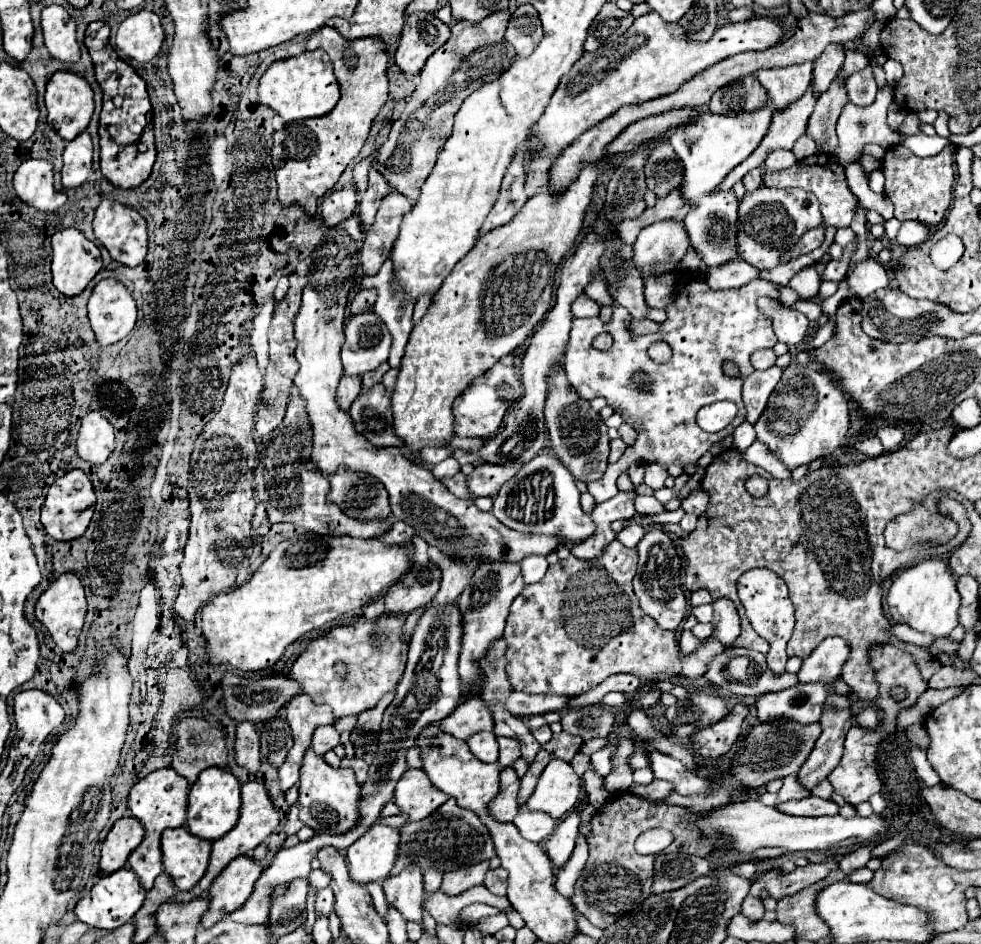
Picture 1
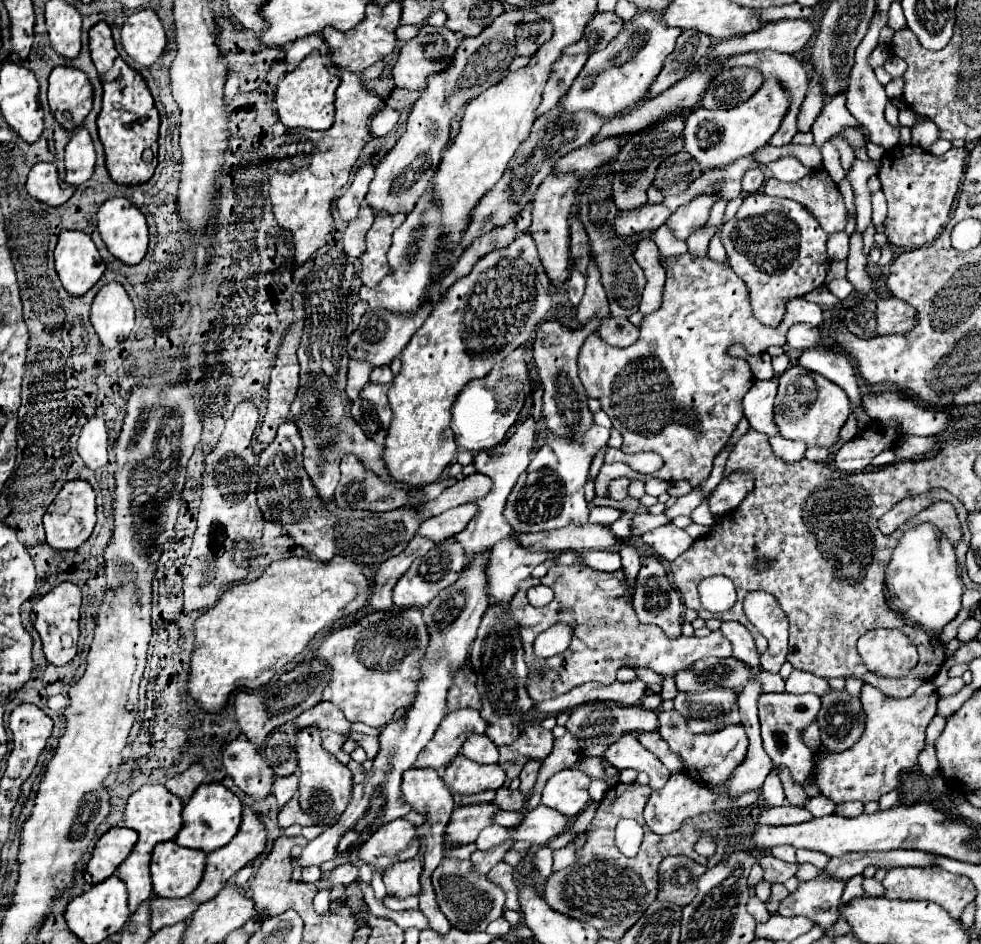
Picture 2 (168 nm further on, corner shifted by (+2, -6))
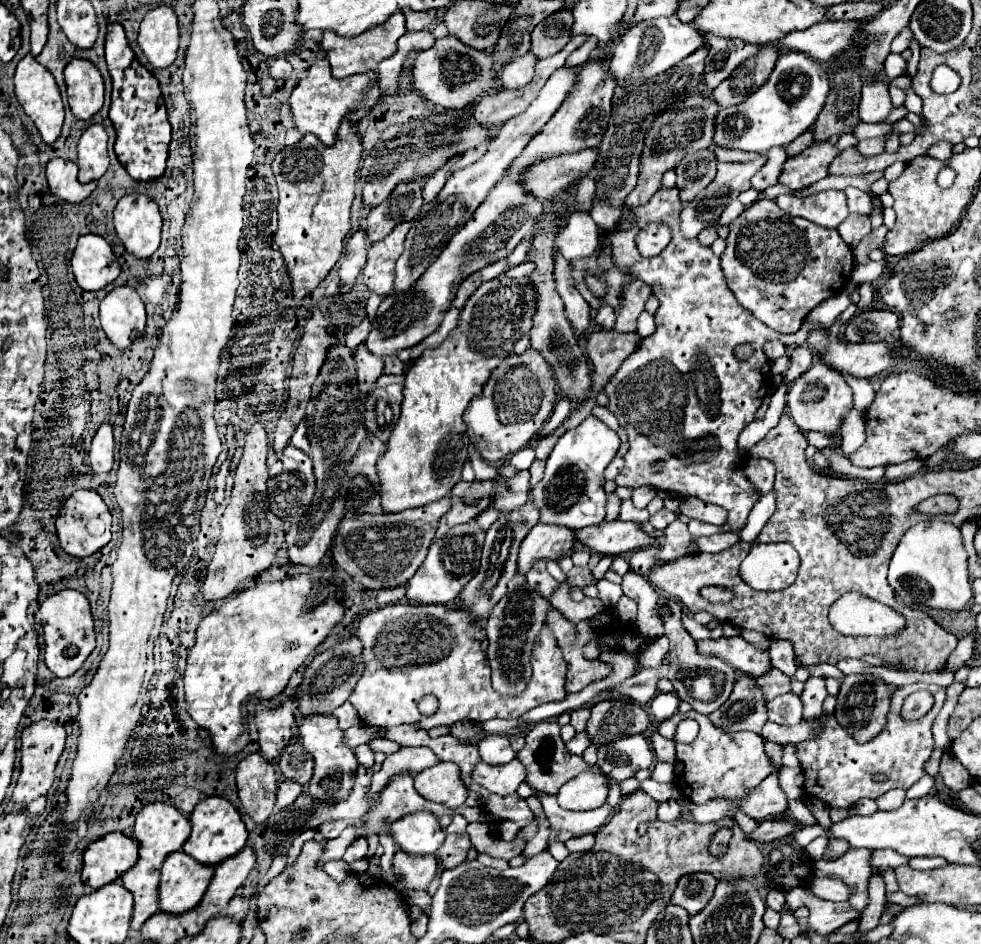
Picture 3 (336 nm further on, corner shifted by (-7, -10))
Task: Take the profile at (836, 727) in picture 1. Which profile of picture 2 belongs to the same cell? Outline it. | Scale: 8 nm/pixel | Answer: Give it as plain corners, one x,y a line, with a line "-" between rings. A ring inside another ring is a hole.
831,690
821,698
821,712
817,716
821,746
829,754
839,754
851,748
863,732
863,712
859,698
849,696
845,690

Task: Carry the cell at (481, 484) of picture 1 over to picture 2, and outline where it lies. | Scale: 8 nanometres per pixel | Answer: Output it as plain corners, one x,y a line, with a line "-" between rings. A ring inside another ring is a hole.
291,420
279,426
275,440
259,454
255,472
259,476
257,504
265,520
279,524
299,546
303,546
307,552
323,562
339,554
351,556
365,566
381,564
387,558
403,552
423,520
443,514
449,508
475,502
479,500
479,496
487,496
487,492
491,492
491,480
487,480
487,476
483,476
481,472
475,472
455,486
447,488
439,498
427,502
423,514
415,514
411,512
411,508
399,508
391,512
341,510
333,504
333,500
323,500
315,492
315,486
311,484
303,468
303,440

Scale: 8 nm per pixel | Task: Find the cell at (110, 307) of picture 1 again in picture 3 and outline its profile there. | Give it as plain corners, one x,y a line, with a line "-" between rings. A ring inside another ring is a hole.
118,286
102,300
100,320
110,342
124,350
142,336
146,308
132,286

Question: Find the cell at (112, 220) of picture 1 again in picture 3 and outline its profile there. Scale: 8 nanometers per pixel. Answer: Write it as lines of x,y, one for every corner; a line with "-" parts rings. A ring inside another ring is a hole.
146,194
124,196
114,210
114,226
126,250
138,258
148,258
158,250
162,214
158,204

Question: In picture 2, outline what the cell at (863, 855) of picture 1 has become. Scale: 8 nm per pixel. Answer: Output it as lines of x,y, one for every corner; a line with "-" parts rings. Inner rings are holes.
863,874
853,876
851,880
847,880
847,882
845,882
845,892
843,892
843,898
841,898
841,902
843,902
843,904
847,904
849,900
853,900
853,898
857,898
857,896
863,896
861,882
863,882

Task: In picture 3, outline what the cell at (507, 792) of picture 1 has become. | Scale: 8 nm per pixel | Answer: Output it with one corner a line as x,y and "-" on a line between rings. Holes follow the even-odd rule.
448,834
444,844
440,846
438,850
438,856
440,856
440,866
444,870
448,868
456,868
458,864
464,862
466,854
468,854
468,848
470,848
470,838
466,834
462,836
456,836
456,834

